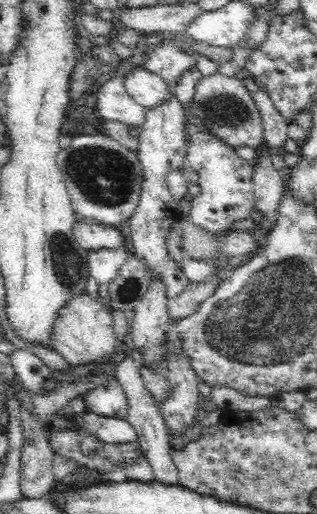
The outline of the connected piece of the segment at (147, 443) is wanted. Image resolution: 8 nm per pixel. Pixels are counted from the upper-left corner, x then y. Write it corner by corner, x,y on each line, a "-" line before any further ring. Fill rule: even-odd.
125,349
121,353
123,353
123,357
116,368
116,378
123,384
123,388
127,392
127,398
129,398
129,417
125,420
135,428
138,445
153,468
156,482
169,487
179,485
179,474
173,463
173,451
171,443
169,443
166,425
159,413
157,404
155,404
155,400
151,398
151,394
144,386
141,374
139,374
140,365
128,358

